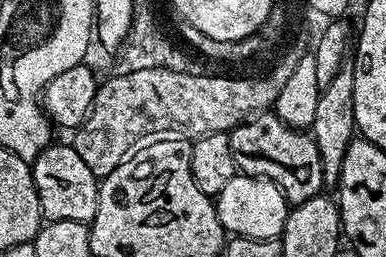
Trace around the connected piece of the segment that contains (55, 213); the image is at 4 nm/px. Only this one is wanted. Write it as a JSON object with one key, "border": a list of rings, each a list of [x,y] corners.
{"border":[[[52,142],[31,164],[33,182],[37,186],[37,198],[41,202],[41,210],[48,221],[72,220],[87,224],[97,214],[100,181],[85,166],[81,154],[70,143]]]}

